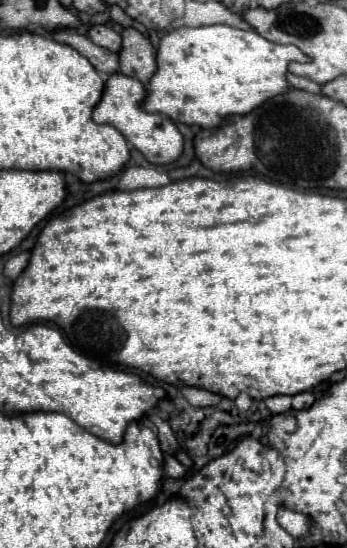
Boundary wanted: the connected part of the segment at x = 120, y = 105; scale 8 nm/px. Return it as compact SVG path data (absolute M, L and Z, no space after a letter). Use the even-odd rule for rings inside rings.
M114 73L106 81L104 95L102 95L92 119L96 123L114 125L128 139L128 143L132 143L150 163L163 166L170 165L184 151L182 133L178 131L176 123L170 117L158 113L148 113L148 111L142 109L142 103L144 103L144 97L146 97L144 93L146 93L146 89L138 79L126 77L122 73Z

